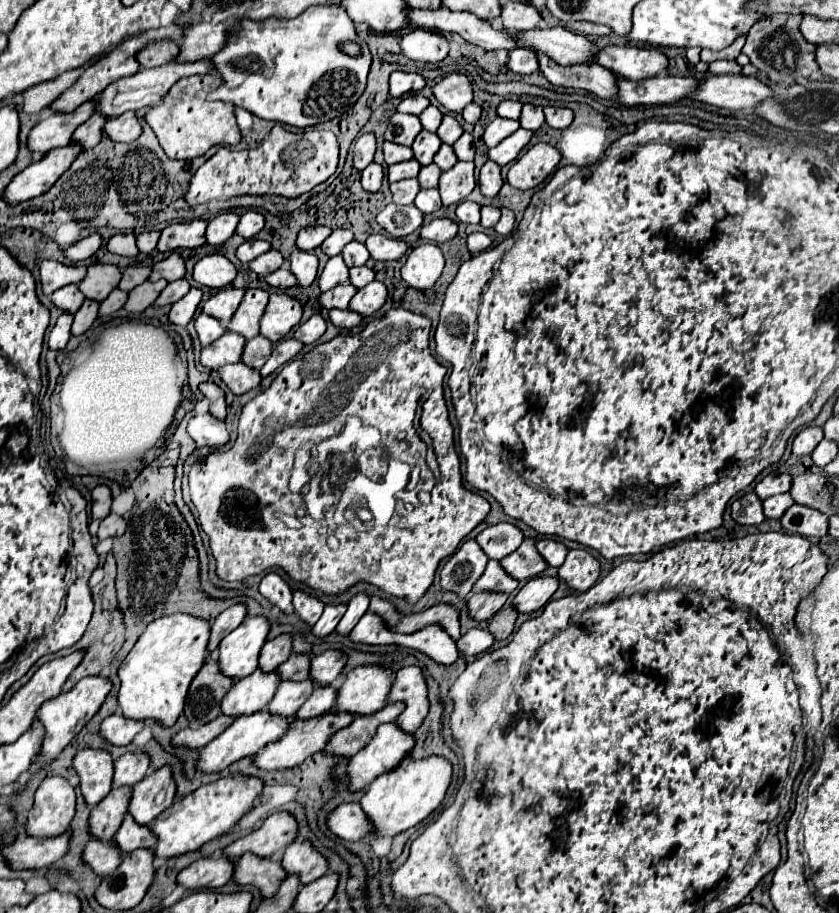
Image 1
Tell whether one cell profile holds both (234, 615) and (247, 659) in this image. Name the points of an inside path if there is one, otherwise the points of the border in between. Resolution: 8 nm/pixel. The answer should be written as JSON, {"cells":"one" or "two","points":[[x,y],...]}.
{"cells":"two","points":[[216,654],[220,642],[222,642],[222,640],[228,634],[230,634],[230,632],[232,632],[232,630],[235,630],[247,618]]}

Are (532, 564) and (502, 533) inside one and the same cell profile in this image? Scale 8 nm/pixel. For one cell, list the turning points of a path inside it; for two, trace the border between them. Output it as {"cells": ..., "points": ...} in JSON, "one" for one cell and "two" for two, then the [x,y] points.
{"cells":"two","points":[[500,561],[506,558],[506,556],[509,556],[512,552],[518,550],[520,544],[522,544],[522,542],[525,539]]}

